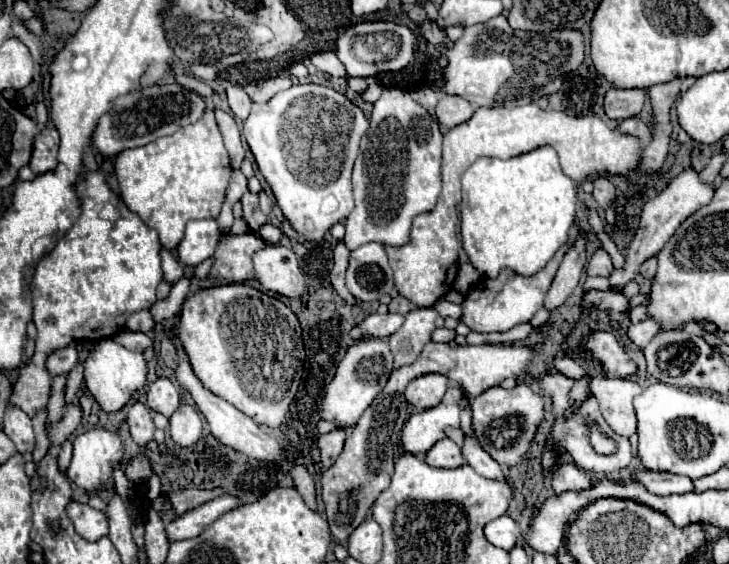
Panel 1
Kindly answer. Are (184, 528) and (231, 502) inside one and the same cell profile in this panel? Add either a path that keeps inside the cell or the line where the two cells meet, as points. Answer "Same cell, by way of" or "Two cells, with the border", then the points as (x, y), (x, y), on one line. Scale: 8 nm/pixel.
Same cell, by way of (186, 526)

